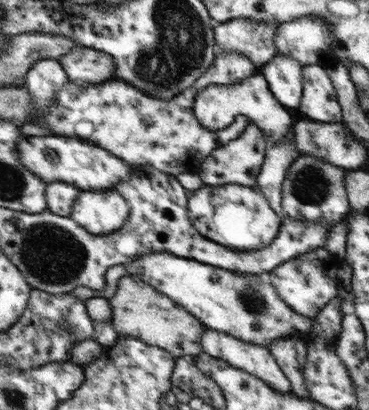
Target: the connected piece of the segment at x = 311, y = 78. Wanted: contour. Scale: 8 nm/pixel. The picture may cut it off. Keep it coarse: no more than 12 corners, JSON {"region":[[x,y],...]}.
{"region":[[326,62],[303,66],[301,115],[343,120]]}

